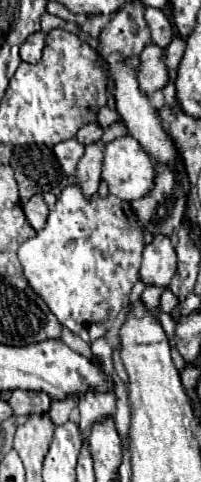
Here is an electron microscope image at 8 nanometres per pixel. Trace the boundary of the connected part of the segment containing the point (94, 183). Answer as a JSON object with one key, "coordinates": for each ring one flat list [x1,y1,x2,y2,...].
{"coordinates":[[93,142,91,146,85,148,85,156,77,166,77,182,81,184,85,196,93,196,97,192,101,180,101,164,103,164,103,146,99,142]]}

